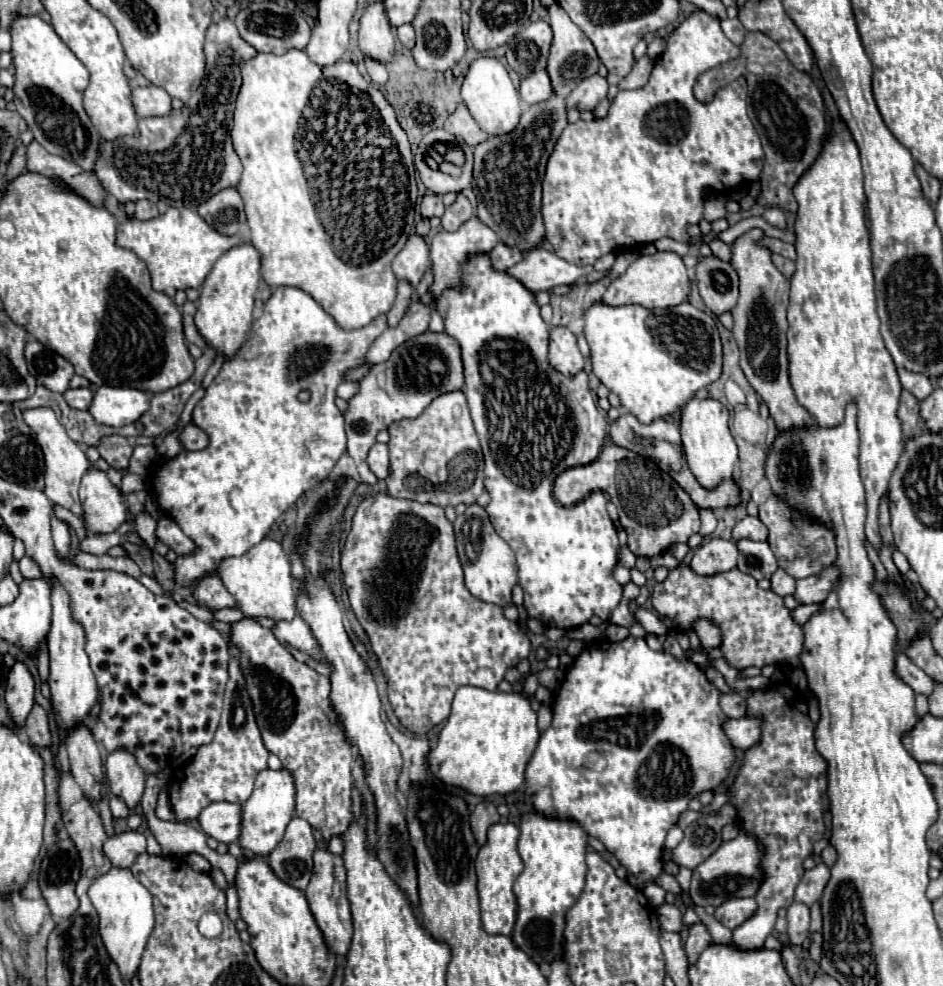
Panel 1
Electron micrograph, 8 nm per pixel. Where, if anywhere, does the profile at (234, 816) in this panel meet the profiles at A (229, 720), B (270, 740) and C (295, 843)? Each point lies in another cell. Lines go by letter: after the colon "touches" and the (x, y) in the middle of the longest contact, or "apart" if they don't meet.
A: touches (215, 802)
B: apart
C: apart

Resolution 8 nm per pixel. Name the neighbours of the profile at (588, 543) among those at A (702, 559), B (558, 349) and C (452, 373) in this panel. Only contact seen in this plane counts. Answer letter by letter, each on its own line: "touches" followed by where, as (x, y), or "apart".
A: apart
B: touches (552, 365)
C: touches (460, 356)

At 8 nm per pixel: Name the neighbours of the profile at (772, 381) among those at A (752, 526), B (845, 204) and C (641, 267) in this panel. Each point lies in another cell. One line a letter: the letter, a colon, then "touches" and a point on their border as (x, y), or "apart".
A: apart
B: touches (788, 361)
C: apart

